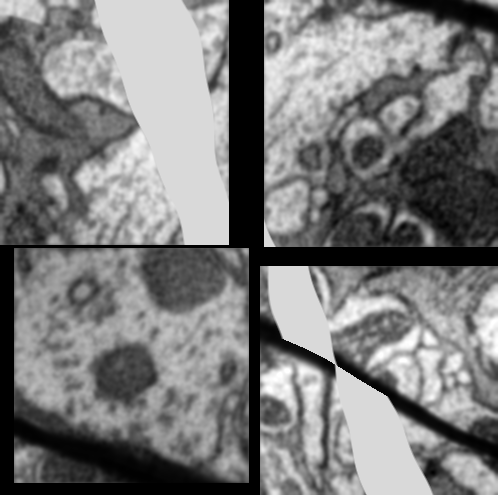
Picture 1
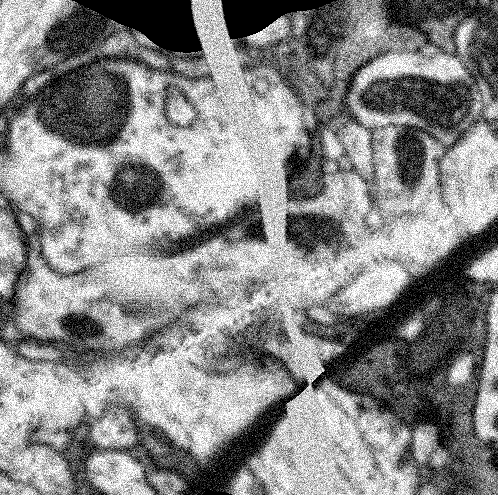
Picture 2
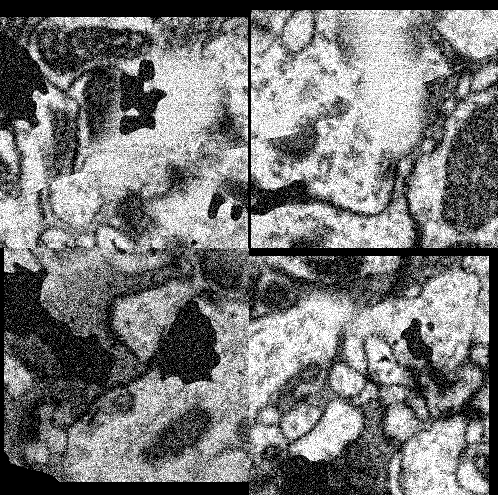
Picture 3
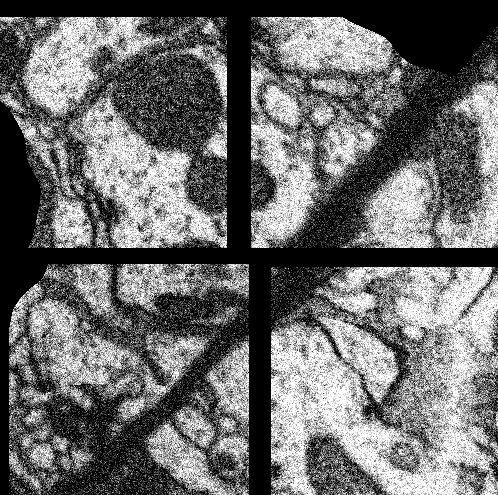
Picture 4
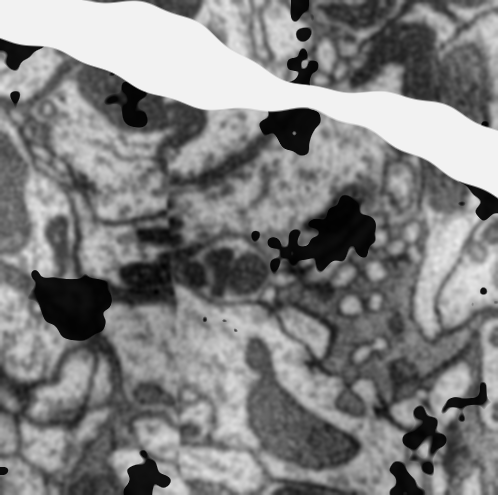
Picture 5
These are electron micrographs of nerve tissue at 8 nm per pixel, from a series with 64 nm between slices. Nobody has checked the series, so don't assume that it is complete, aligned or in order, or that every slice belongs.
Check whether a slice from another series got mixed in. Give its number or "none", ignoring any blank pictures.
none

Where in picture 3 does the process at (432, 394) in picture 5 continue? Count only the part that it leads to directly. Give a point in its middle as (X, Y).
(14, 374)

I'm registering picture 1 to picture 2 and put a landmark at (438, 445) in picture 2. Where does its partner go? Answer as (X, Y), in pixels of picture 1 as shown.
(41, 194)

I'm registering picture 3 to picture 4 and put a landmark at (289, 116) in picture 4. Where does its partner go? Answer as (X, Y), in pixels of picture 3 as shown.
(294, 34)

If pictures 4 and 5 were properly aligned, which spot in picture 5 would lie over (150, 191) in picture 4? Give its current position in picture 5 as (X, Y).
(121, 163)

